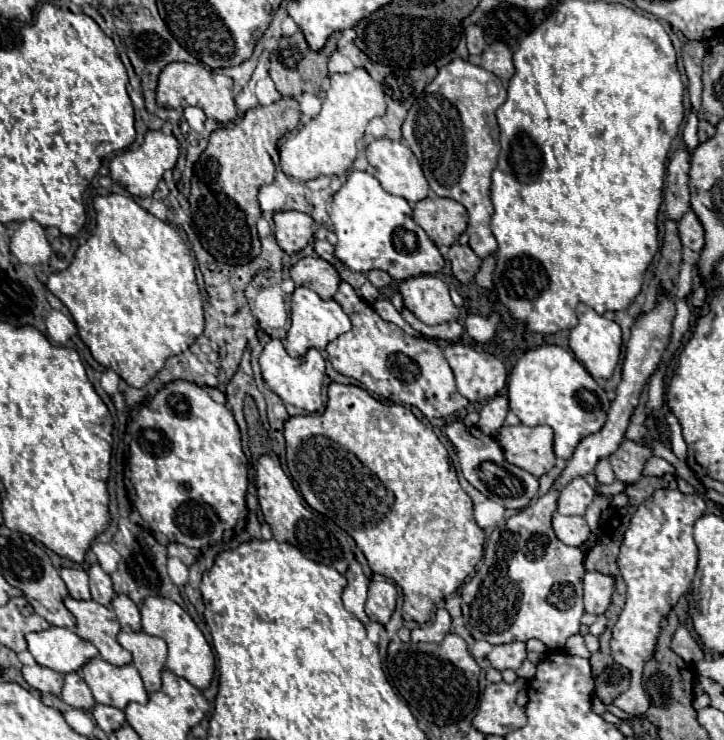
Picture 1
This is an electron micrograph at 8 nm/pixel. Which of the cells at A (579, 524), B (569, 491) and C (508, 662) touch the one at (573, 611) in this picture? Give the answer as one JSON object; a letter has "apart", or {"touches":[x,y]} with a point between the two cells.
{"A":{"touches":[557,536]},"B":{"touches":[557,500]},"C":{"touches":[510,642]}}

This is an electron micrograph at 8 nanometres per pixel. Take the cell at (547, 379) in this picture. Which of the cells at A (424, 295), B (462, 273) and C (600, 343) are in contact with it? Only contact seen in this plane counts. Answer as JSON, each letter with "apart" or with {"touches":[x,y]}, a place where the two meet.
{"A":"apart","B":"apart","C":{"touches":[581,362]}}

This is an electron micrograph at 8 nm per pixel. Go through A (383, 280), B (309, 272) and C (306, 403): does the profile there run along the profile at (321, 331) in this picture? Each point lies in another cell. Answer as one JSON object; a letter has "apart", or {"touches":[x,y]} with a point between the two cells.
{"A":"apart","B":{"touches":[314,292]},"C":{"touches":[300,356]}}

